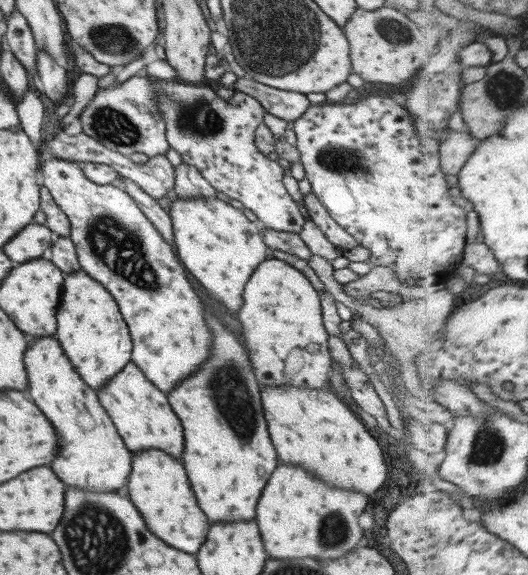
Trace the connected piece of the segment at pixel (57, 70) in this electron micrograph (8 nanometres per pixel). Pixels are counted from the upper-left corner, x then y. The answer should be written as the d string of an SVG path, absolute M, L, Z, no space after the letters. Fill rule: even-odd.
M44 51L36 53L35 81L40 91L51 102L64 104L71 92L68 89L66 70L60 67Z

